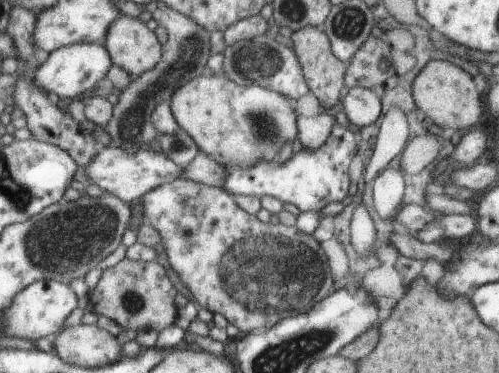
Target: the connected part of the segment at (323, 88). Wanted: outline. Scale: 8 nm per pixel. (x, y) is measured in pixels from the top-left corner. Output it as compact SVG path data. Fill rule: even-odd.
M307 26L294 31L291 38L294 43L295 55L301 62L303 75L310 92L318 98L322 108L332 108L343 98L341 92L344 88L346 63L336 58L332 52L331 42L323 28Z

